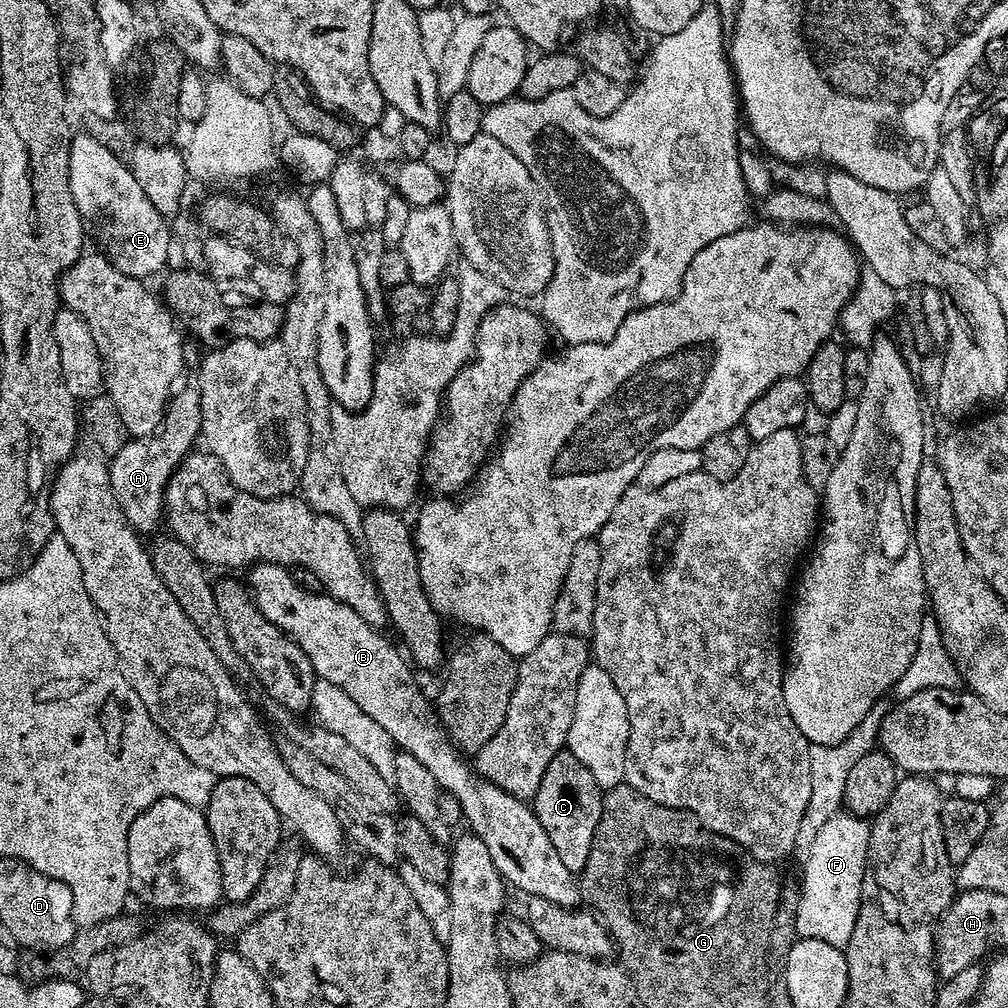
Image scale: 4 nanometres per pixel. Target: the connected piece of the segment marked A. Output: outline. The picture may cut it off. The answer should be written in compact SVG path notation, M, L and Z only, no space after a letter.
M181 387L168 401L158 427L150 436L129 439L108 464L114 498L129 526L137 534L155 533L164 516L164 491L180 464L201 439L202 402L199 387Z

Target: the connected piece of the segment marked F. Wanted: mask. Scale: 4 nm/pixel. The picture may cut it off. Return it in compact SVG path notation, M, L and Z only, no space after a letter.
M847 810L836 813L814 838L814 842L806 850L808 861L804 864L804 881L798 884L800 905L796 911L796 935L800 938L818 938L822 942L830 942L830 946L843 949L850 942L850 934L854 934L854 922L860 909L860 891L864 881L864 873L868 867L868 847L872 825L865 817L853 816Z

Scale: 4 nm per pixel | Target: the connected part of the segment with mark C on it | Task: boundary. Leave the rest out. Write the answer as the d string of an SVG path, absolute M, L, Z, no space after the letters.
M565 750L553 758L536 791L534 811L546 834L550 834L550 842L554 842L554 850L558 850L566 870L573 874L583 872L586 858L590 858L590 846L594 842L603 805L604 792L598 782L594 782L594 774L590 774L572 752Z

